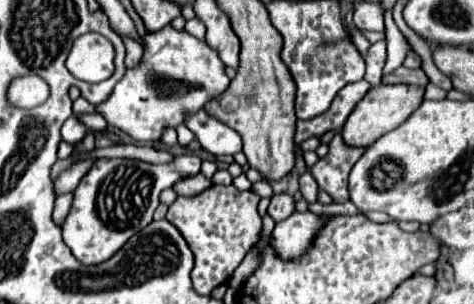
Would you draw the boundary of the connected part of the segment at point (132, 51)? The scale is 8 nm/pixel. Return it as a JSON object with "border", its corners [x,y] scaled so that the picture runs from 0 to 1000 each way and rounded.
{"border":[[[264,125],[259,138],[264,138],[264,151],[268,151],[264,217],[268,217],[268,224],[281,224],[285,211],[293,211],[293,197],[297,197],[297,184],[302,184],[302,164],[297,164],[297,151],[293,151],[289,138],[281,138],[276,125]]]}

